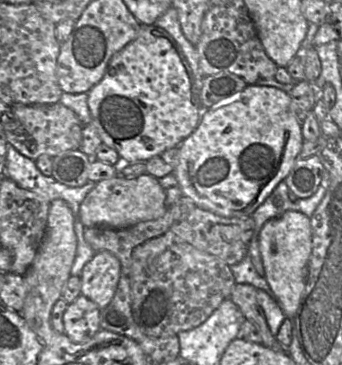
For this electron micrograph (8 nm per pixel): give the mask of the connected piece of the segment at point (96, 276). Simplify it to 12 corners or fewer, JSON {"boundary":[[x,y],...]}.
{"boundary":[[98,251],[80,275],[81,295],[100,309],[112,300],[119,259]]}

